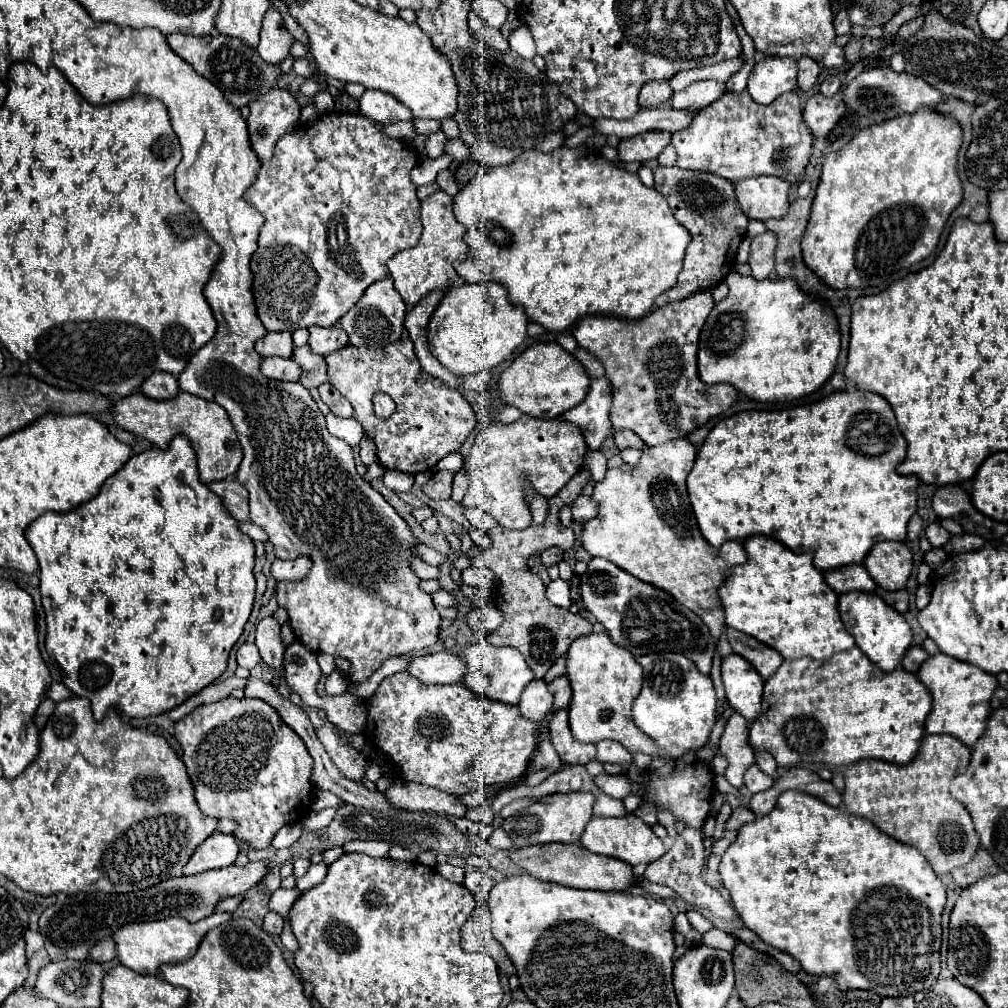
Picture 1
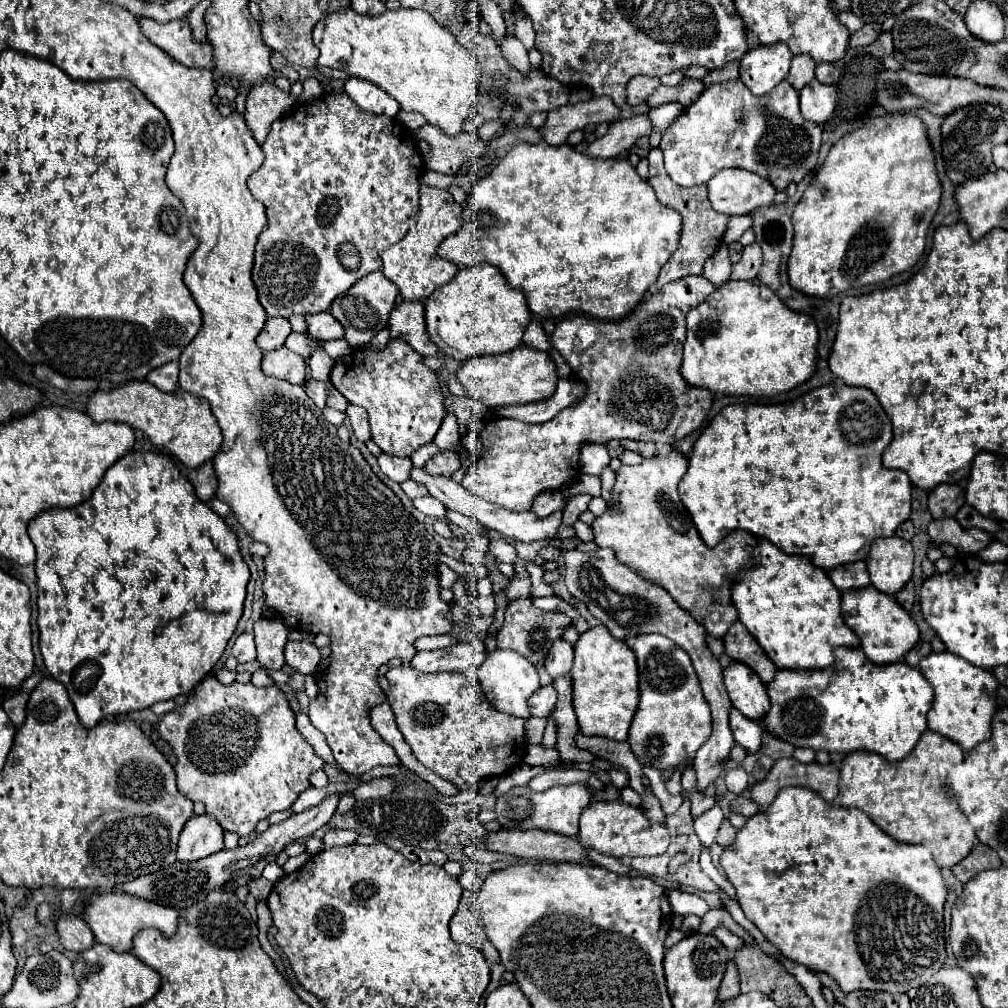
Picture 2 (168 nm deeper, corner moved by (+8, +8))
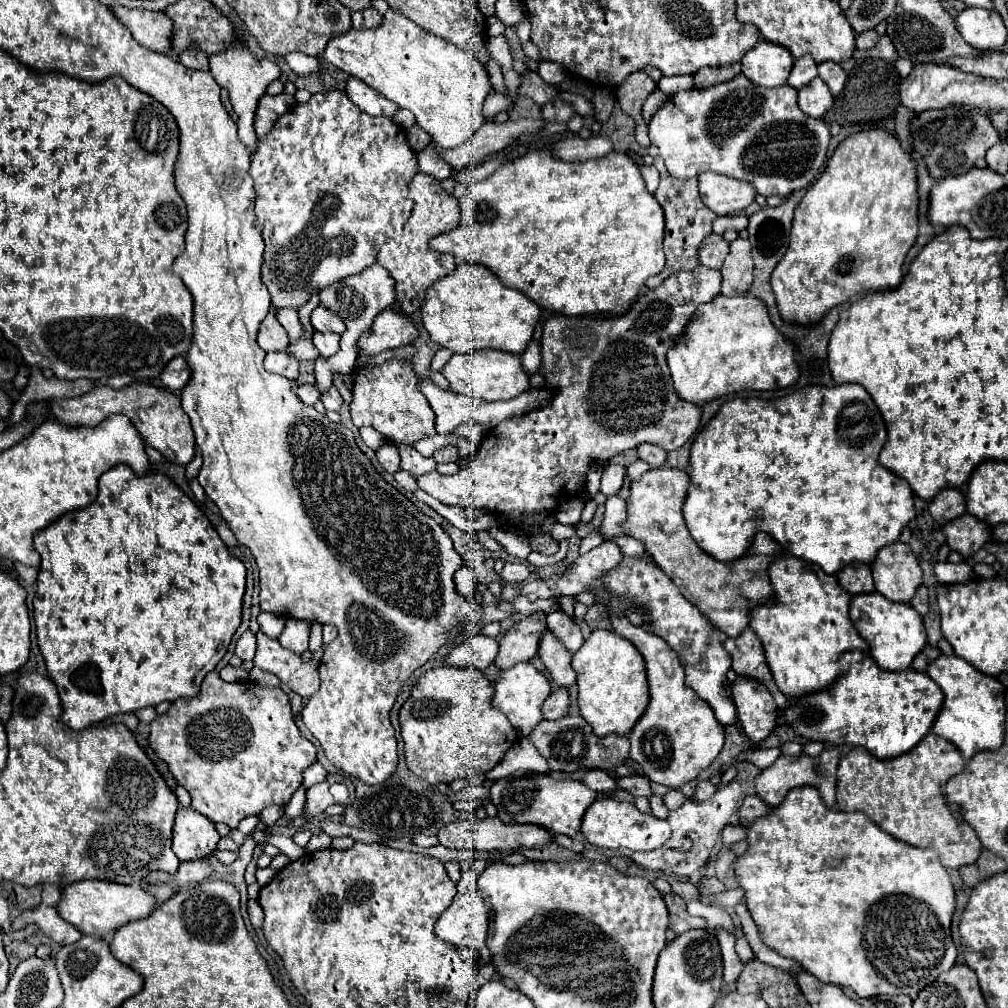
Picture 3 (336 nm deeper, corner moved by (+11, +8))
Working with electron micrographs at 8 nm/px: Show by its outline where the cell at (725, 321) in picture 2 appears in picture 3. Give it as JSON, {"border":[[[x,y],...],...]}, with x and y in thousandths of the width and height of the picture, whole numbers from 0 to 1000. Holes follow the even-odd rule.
{"border":[[[745,291],[731,293],[731,295],[711,293],[705,301],[695,303],[691,311],[686,314],[686,318],[680,322],[670,342],[664,346],[662,358],[664,358],[670,390],[678,398],[684,398],[689,402],[695,402],[699,398],[705,398],[723,390],[731,390],[731,388],[779,386],[779,384],[785,384],[793,374],[787,342],[771,330],[771,326],[767,324],[761,313],[757,299],[749,297]]]}

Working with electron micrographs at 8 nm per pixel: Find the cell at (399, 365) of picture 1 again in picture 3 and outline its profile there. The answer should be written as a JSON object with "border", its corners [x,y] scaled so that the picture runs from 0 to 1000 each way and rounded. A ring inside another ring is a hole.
{"border":[[[384,358],[368,366],[354,366],[350,370],[350,398],[346,402],[352,424],[368,422],[384,438],[410,441],[420,434],[432,432],[432,410],[424,402],[420,390],[414,386],[414,374],[406,358]]]}

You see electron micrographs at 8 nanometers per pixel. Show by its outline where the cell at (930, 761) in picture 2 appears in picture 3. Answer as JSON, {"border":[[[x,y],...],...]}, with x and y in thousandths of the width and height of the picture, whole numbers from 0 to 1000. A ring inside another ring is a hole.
{"border":[[[922,727],[902,747],[888,753],[870,753],[856,741],[846,741],[830,763],[830,799],[834,805],[860,807],[876,824],[906,840],[926,842],[941,862],[967,856],[975,838],[965,822],[938,795],[938,777],[953,767],[957,753],[939,733]]]}

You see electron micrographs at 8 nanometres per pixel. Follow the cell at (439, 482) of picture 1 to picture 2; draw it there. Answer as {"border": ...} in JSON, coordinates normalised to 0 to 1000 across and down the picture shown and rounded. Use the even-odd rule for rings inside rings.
{"border":[[[446,447],[435,449],[423,459],[423,469],[431,469],[438,473],[448,473],[454,465],[456,465],[456,455],[452,449],[446,449]]]}

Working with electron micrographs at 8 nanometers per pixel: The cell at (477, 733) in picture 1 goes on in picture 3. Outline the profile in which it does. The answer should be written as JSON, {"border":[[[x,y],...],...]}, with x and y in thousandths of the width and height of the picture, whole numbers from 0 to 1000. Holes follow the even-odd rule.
{"border":[[[434,662],[416,672],[412,678],[406,693],[396,705],[398,715],[398,731],[402,735],[402,755],[404,761],[418,773],[426,775],[428,779],[447,777],[455,771],[471,771],[475,767],[483,767],[489,763],[501,749],[505,741],[509,741],[509,727],[513,735],[513,725],[509,725],[507,717],[495,703],[487,699],[487,691],[491,689],[489,680],[483,672],[467,662]]]}

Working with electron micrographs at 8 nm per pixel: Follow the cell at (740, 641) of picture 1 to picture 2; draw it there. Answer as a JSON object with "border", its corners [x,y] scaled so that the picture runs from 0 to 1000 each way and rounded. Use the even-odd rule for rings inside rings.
{"border":[[[730,616],[718,630],[718,644],[728,656],[734,656],[748,664],[758,678],[766,676],[770,666],[768,658],[764,656],[764,652],[760,652],[758,644],[752,640],[752,636],[748,636],[748,632],[734,616]]]}

